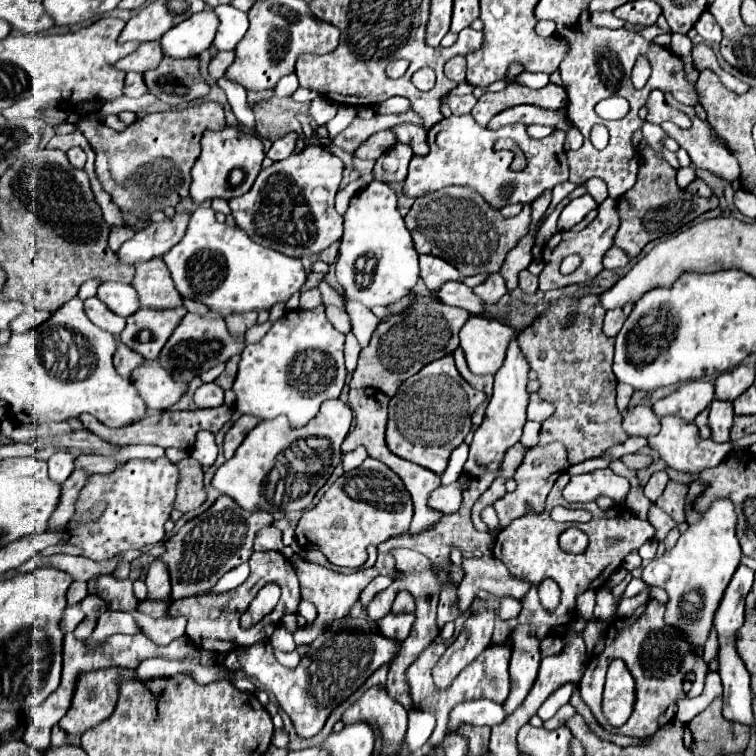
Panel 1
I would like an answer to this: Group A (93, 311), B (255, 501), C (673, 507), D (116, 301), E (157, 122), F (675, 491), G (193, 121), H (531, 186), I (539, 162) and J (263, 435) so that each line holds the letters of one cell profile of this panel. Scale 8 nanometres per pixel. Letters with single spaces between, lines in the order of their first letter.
A
B J
C F
D
E G
H I

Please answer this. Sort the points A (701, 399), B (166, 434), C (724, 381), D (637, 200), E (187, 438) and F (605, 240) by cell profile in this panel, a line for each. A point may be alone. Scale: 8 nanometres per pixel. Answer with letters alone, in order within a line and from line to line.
A
B E
C
D
F

